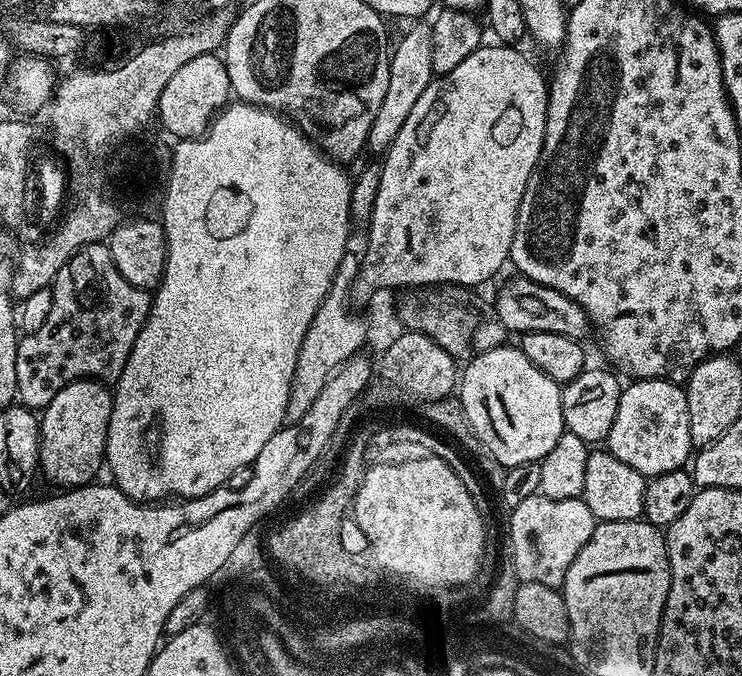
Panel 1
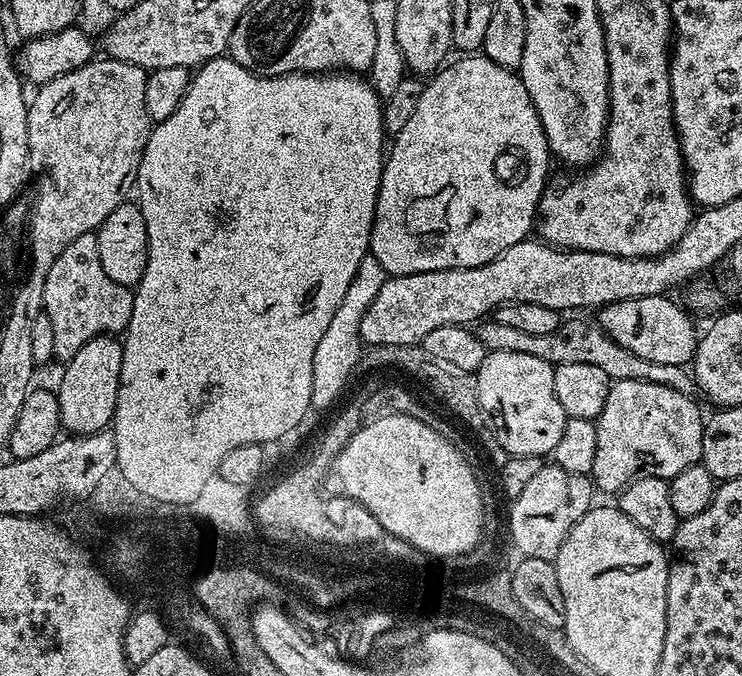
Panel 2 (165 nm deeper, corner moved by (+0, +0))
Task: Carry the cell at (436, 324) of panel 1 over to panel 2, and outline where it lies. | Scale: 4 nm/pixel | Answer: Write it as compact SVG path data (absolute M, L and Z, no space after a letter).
M488 318L479 325L478 335L488 352L517 352L530 354L534 358L542 358L542 362L551 364L569 364L583 362L589 366L602 366L608 379L641 380L654 382L662 386L670 386L670 390L678 390L684 396L692 396L694 392L694 377L685 365L663 364L662 362L646 362L646 358L638 358L638 354L630 354L630 350L618 346L614 338L610 338L601 330L599 323L587 324L584 320L565 319L558 330L550 334L526 334L514 326L506 326L506 322L498 322Z

